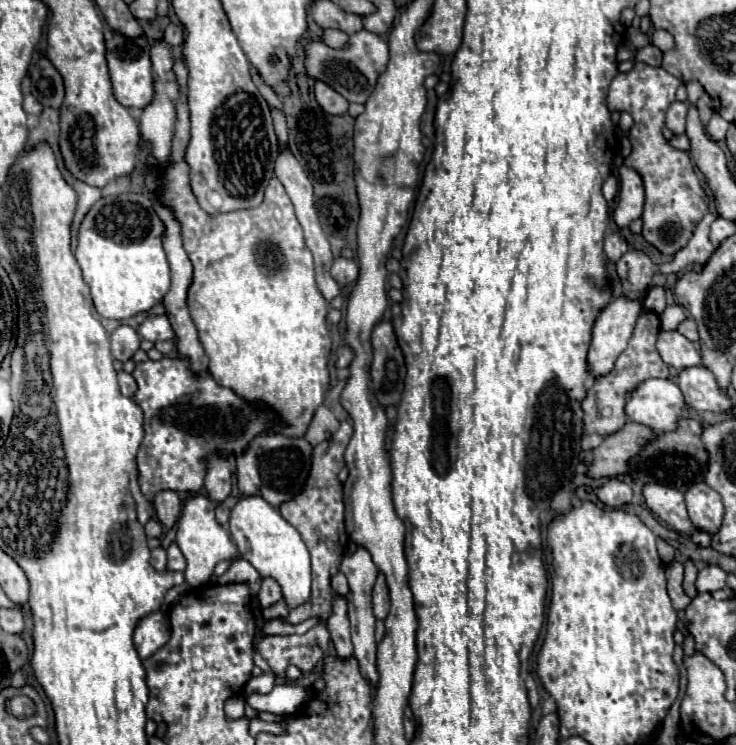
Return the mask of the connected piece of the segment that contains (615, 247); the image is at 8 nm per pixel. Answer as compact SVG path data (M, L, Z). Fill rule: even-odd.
M620 229L606 235L606 239L604 239L604 251L606 251L606 257L610 261L618 261L628 251L628 243L626 243L626 239L624 239L624 235L622 235Z

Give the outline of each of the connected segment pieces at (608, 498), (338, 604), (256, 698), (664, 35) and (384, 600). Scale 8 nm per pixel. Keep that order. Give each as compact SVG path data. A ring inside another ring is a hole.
M612 477L608 479L608 483L604 483L598 491L596 491L598 499L606 505L606 507L622 507L622 505L628 505L632 501L632 489L630 485L626 485L624 481Z
M338 595L332 605L332 615L326 619L326 627L334 641L336 653L340 657L352 655L352 641L350 641L350 623L348 623L348 607L346 597Z
M282 683L282 685L274 685L274 689L266 695L262 693L248 695L246 703L254 707L256 711L268 711L268 713L282 715L282 713L298 713L302 705L308 701L308 697L310 697L308 689Z
M655 29L651 39L652 43L654 43L658 49L662 49L662 51L670 51L670 49L674 47L674 39L672 39L672 35L666 30Z
M378 573L378 581L376 581L374 593L372 593L372 603L374 603L376 619L386 619L388 609L390 609L390 597L388 597L388 587L386 587L384 573Z

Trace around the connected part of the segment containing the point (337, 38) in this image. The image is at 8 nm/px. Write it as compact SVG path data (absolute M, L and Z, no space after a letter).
M324 29L324 41L326 41L326 45L340 49L348 41L348 35L340 29Z

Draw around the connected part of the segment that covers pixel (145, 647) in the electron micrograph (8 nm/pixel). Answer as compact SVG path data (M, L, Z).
M162 611L144 617L134 631L134 647L142 659L152 657L168 639L170 623Z

